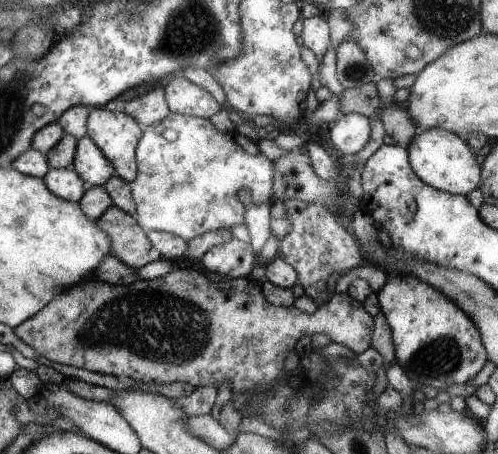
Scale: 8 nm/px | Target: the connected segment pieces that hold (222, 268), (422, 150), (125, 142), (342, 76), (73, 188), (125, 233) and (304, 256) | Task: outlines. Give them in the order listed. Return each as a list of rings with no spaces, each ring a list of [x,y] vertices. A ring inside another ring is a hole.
[[[232,237],[227,243],[210,248],[201,256],[201,261],[212,272],[229,275],[232,279],[246,278],[254,264],[252,247],[250,243]]]
[[[439,128],[420,130],[405,148],[409,153],[409,163],[413,171],[417,173],[420,180],[425,181],[432,188],[450,194],[467,196],[470,191],[478,189],[482,182],[481,168],[476,161],[474,150],[464,139],[453,132]]]
[[[93,107],[87,118],[87,135],[98,145],[105,156],[113,161],[116,175],[129,183],[137,178],[137,143],[141,140],[142,128],[129,113],[109,111],[106,107]]]
[[[346,38],[337,46],[337,79],[345,89],[373,82],[374,69],[365,49],[354,39]]]
[[[50,169],[43,180],[57,196],[67,201],[79,201],[87,188],[81,175],[74,169]]]
[[[112,206],[96,223],[110,237],[112,254],[125,265],[140,269],[151,262],[150,248],[153,244],[136,218]]]
[[[286,199],[283,204],[292,229],[280,241],[280,254],[296,269],[297,283],[303,285],[305,294],[319,307],[328,300],[326,292],[332,273],[347,273],[360,266],[360,244],[352,230],[342,226],[330,209],[296,199]]]

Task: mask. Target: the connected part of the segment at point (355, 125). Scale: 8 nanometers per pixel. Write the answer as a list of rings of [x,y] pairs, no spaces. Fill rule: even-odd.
[[[346,113],[330,128],[330,140],[342,154],[357,155],[370,140],[370,120],[358,113]]]

